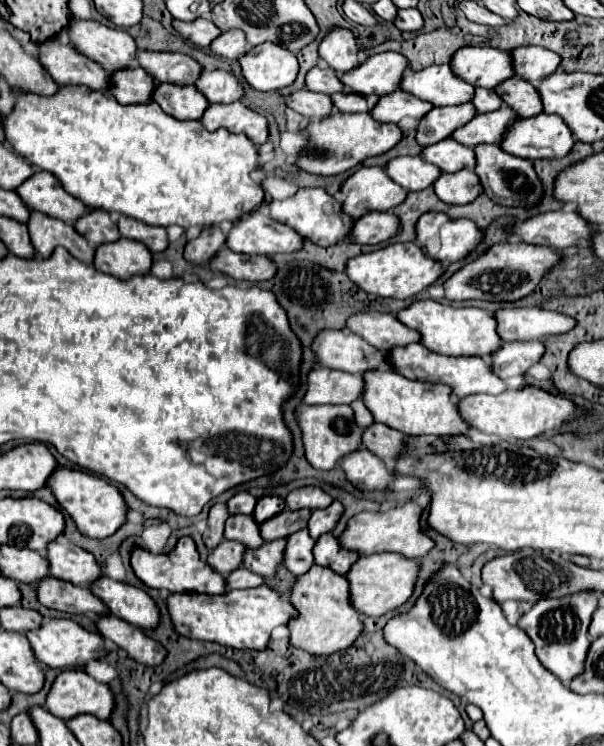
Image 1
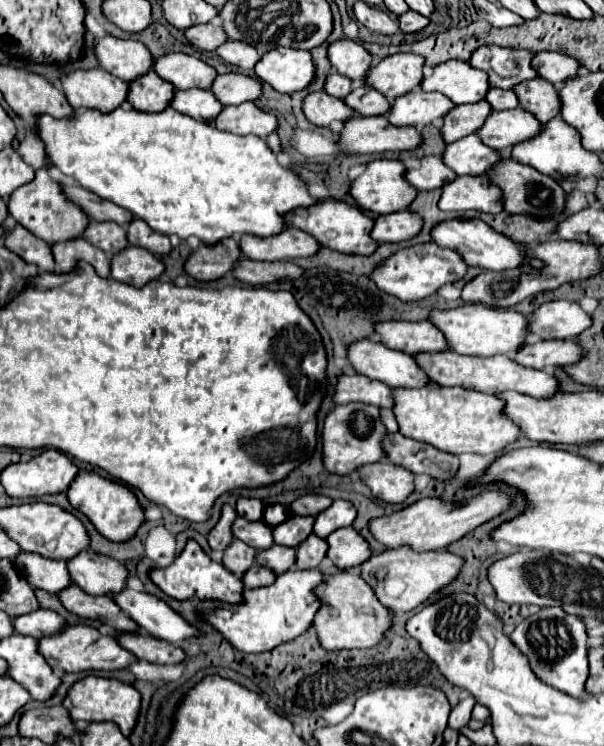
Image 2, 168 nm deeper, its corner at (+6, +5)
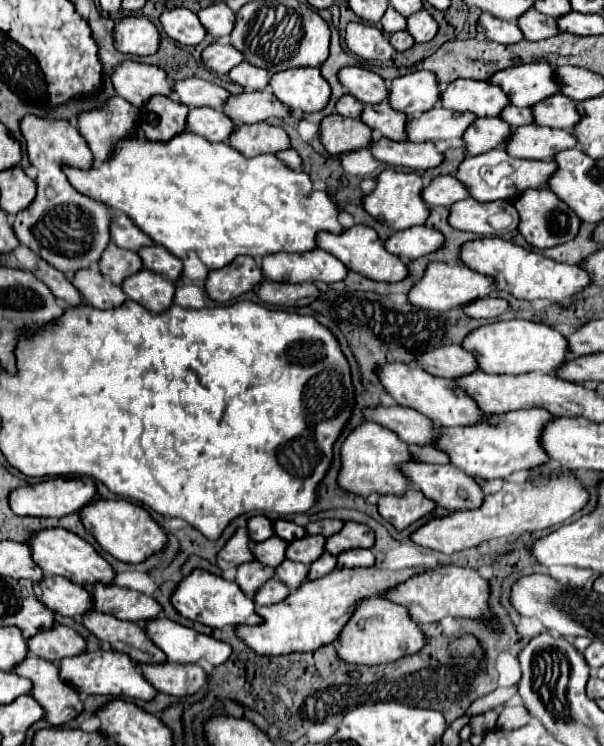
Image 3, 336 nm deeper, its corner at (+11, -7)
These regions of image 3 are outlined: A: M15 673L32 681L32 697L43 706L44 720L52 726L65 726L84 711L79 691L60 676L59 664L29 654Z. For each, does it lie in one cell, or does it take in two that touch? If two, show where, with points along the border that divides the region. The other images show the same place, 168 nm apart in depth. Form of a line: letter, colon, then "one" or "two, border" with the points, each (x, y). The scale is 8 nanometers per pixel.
A: one

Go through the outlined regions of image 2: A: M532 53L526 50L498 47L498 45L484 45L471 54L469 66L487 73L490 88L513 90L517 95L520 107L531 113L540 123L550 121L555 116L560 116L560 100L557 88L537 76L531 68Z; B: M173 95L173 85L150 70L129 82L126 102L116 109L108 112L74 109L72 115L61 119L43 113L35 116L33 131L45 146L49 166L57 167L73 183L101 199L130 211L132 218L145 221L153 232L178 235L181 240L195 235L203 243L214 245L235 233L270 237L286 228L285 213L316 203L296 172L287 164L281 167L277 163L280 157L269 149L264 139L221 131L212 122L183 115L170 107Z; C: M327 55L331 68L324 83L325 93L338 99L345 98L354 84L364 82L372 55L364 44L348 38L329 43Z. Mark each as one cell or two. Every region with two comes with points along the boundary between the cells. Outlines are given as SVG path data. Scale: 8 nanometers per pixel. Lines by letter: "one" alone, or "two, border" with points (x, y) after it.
A: two, border (537, 77), (518, 82), (511, 89)
B: two, border (125, 104), (132, 108), (146, 111), (156, 111), (167, 105), (169, 106)
C: two, border (331, 68), (335, 68), (353, 84)

